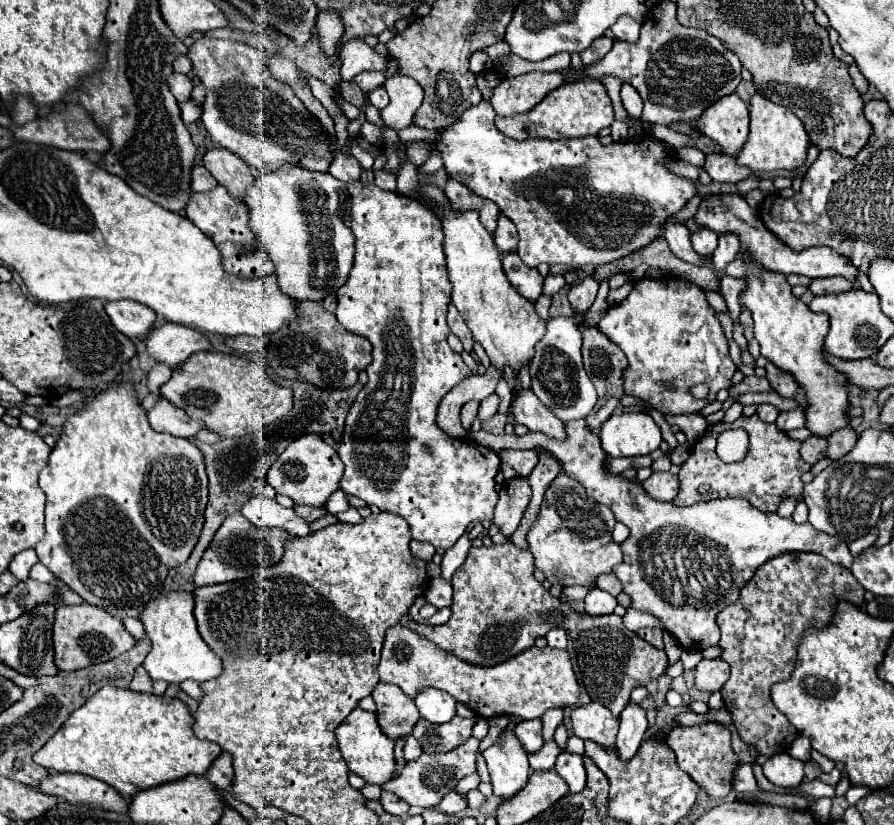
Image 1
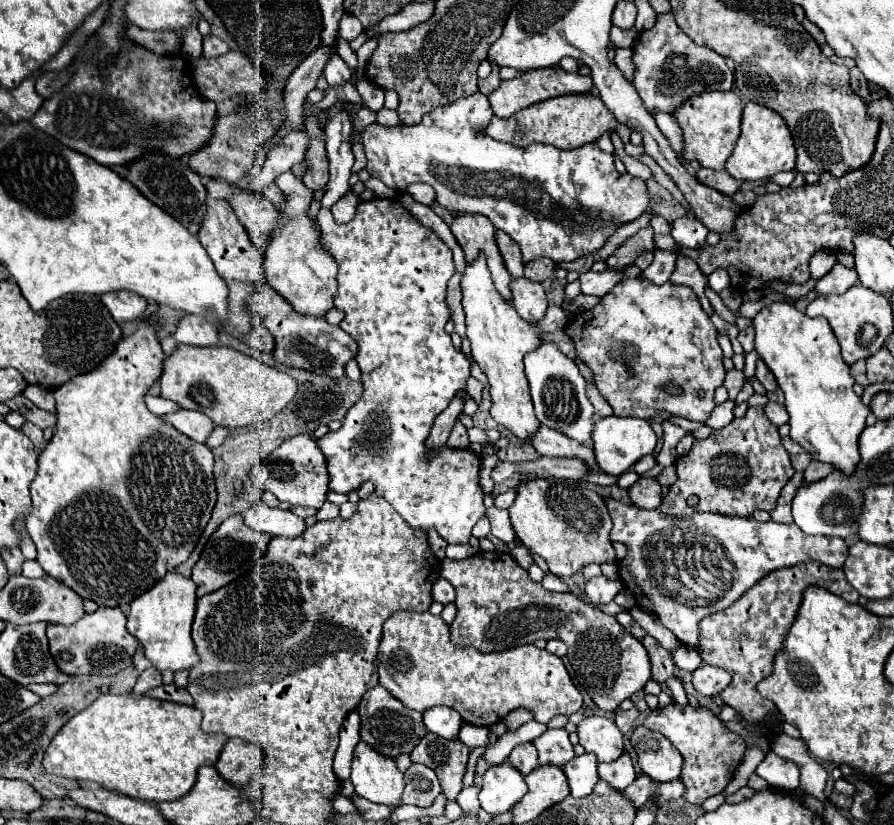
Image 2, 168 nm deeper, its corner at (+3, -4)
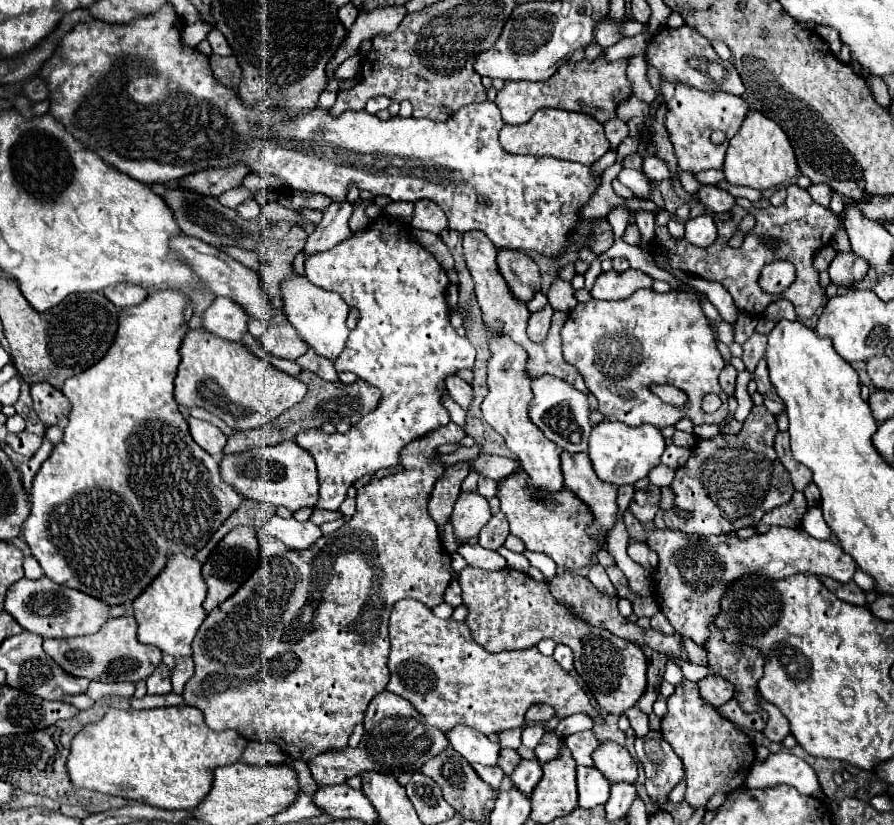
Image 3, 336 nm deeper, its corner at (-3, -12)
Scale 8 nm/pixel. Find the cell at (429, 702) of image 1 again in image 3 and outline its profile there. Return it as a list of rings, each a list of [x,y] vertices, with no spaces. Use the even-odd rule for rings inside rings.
[[[458,725],[446,731],[446,739],[468,763],[482,763],[482,765],[496,765],[498,761],[498,743],[488,741],[486,735],[478,733],[472,727]]]

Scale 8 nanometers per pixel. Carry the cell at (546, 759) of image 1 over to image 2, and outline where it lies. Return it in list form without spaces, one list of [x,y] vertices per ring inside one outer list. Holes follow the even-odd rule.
[[[546,729],[532,743],[538,749],[538,763],[540,765],[562,767],[574,757],[574,745],[570,743],[566,729]]]

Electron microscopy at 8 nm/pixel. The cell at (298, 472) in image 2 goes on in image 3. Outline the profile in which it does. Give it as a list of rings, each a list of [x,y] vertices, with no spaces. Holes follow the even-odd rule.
[[[282,441],[274,447],[262,447],[254,451],[224,455],[220,463],[220,473],[226,483],[230,483],[240,495],[246,495],[250,499],[272,503],[272,505],[284,505],[288,511],[298,509],[314,509],[320,495],[320,483],[318,483],[318,471],[314,457],[302,449],[294,441]]]

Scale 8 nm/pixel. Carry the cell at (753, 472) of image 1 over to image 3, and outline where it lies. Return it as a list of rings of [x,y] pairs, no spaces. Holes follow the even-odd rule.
[[[760,405],[746,417],[740,433],[698,441],[686,465],[676,469],[676,477],[672,481],[676,509],[690,511],[692,519],[680,519],[676,511],[670,509],[664,511],[666,527],[704,537],[720,535],[756,525],[764,513],[788,503],[794,489],[790,473],[786,473],[774,451],[776,433],[776,417]]]

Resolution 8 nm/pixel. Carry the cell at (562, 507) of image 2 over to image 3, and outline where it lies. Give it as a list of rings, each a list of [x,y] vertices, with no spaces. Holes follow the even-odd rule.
[[[516,473],[516,477],[508,477],[506,481],[498,483],[498,497],[500,497],[500,509],[506,513],[508,523],[510,523],[510,533],[520,537],[526,545],[528,551],[538,551],[538,553],[546,553],[560,571],[578,571],[582,567],[592,565],[592,557],[602,549],[604,539],[602,537],[590,537],[588,535],[588,527],[594,523],[594,515],[590,511],[590,507],[576,497],[570,489],[560,489],[558,493],[542,493],[534,487],[528,485],[528,477],[526,473]]]

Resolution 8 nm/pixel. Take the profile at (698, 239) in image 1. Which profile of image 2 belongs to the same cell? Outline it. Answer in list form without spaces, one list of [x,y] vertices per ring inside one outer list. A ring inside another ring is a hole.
[[[680,217],[672,223],[672,237],[678,245],[686,245],[698,249],[706,243],[708,229],[696,217]]]

